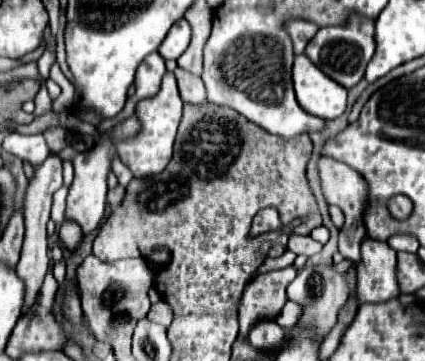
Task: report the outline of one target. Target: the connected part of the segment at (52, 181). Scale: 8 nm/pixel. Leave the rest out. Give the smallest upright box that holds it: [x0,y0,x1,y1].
[17,154,63,314]

